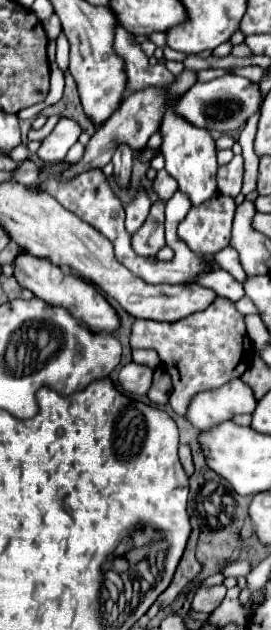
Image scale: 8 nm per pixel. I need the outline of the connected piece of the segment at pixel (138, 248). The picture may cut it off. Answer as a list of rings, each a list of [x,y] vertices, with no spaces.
[[[157,199],[151,205],[151,211],[145,223],[131,235],[131,247],[137,255],[155,257],[167,245],[163,223],[165,223],[165,201]]]

